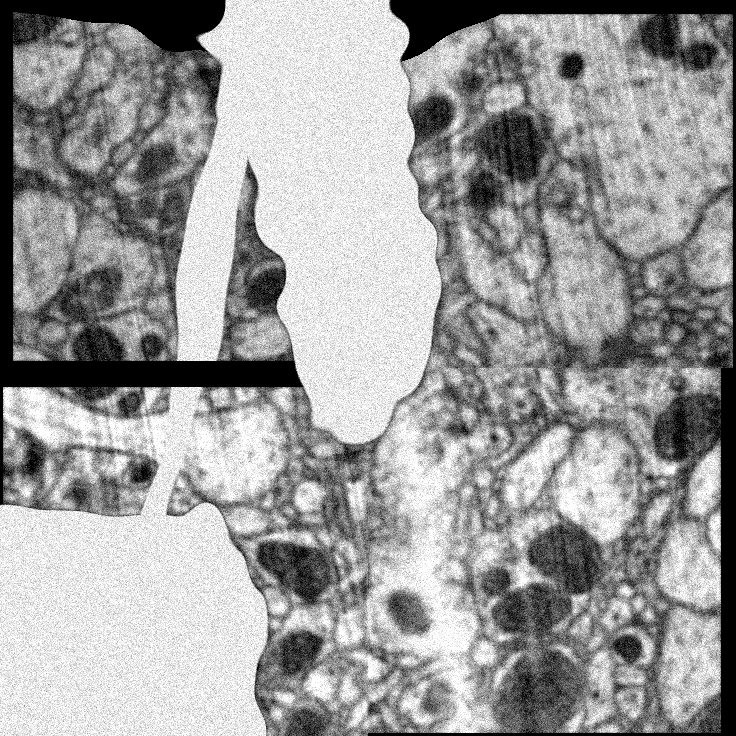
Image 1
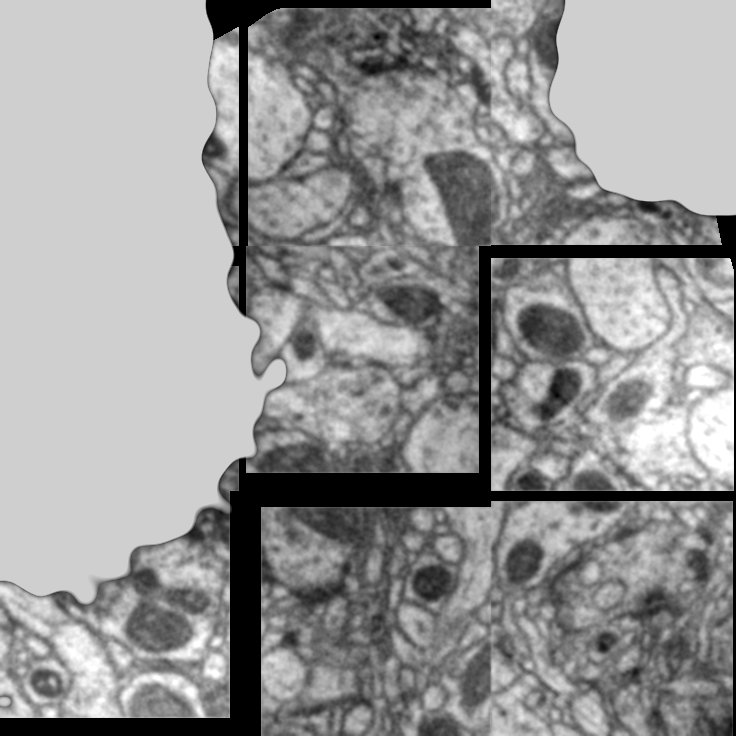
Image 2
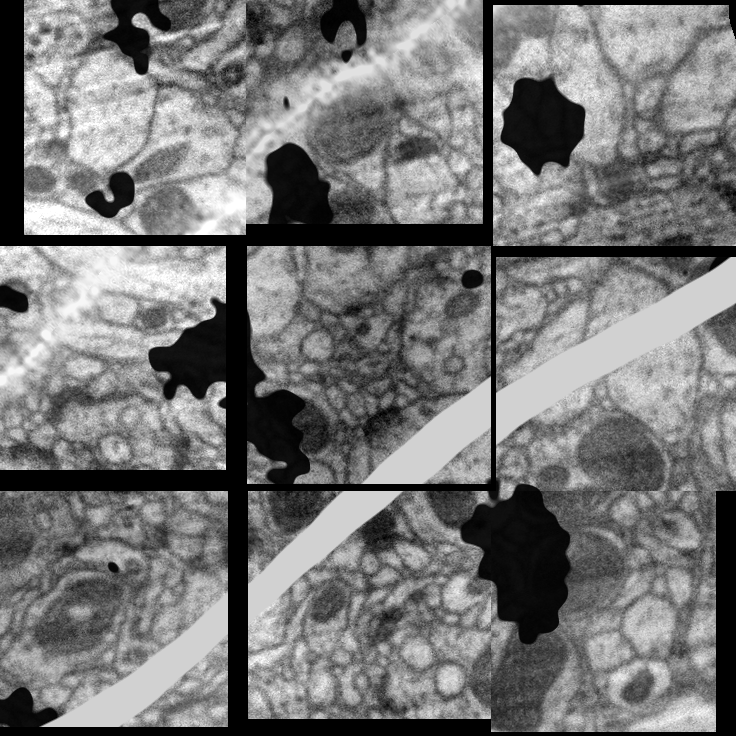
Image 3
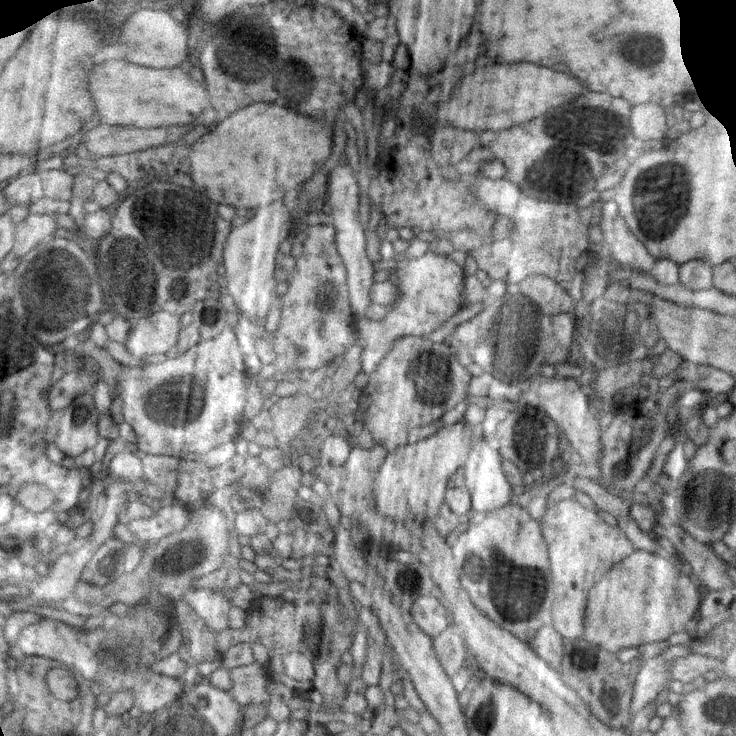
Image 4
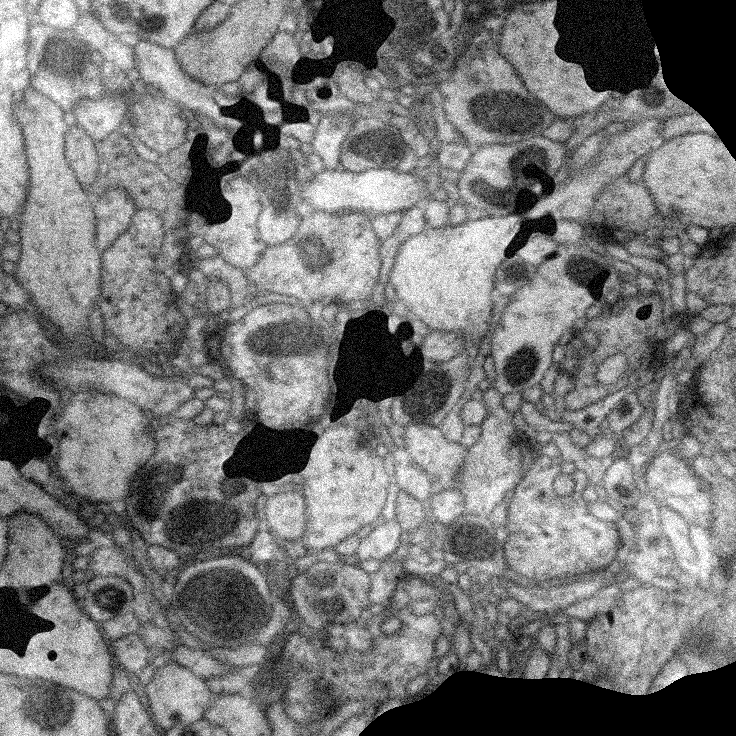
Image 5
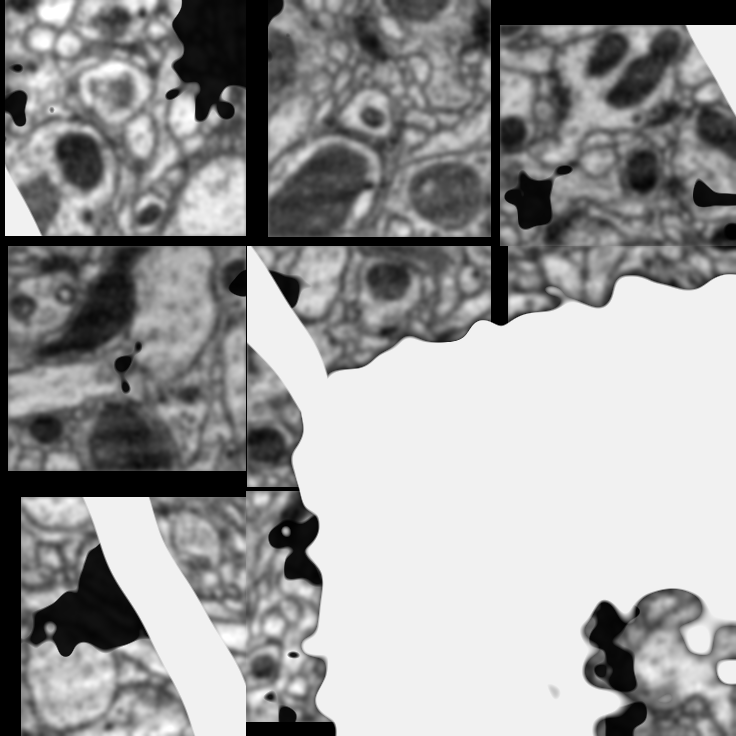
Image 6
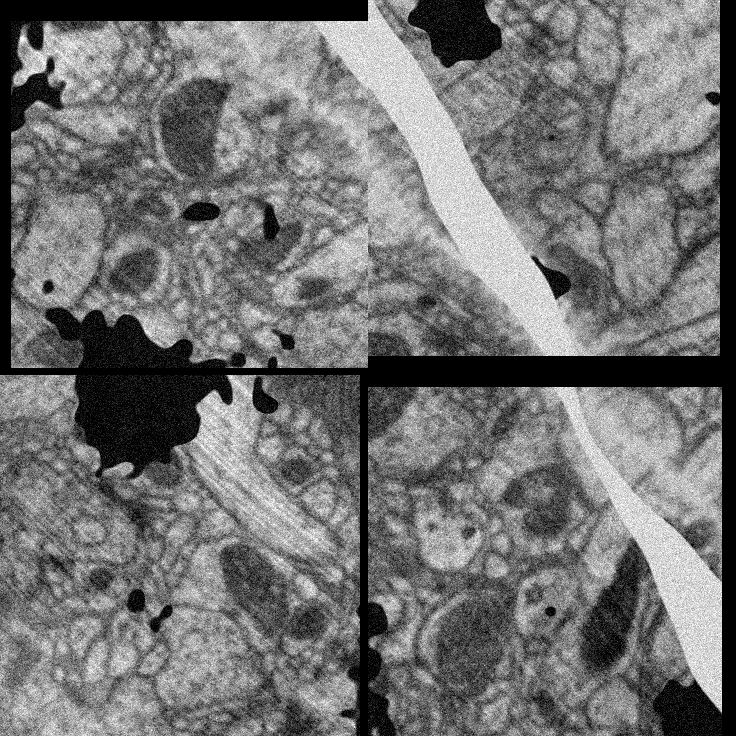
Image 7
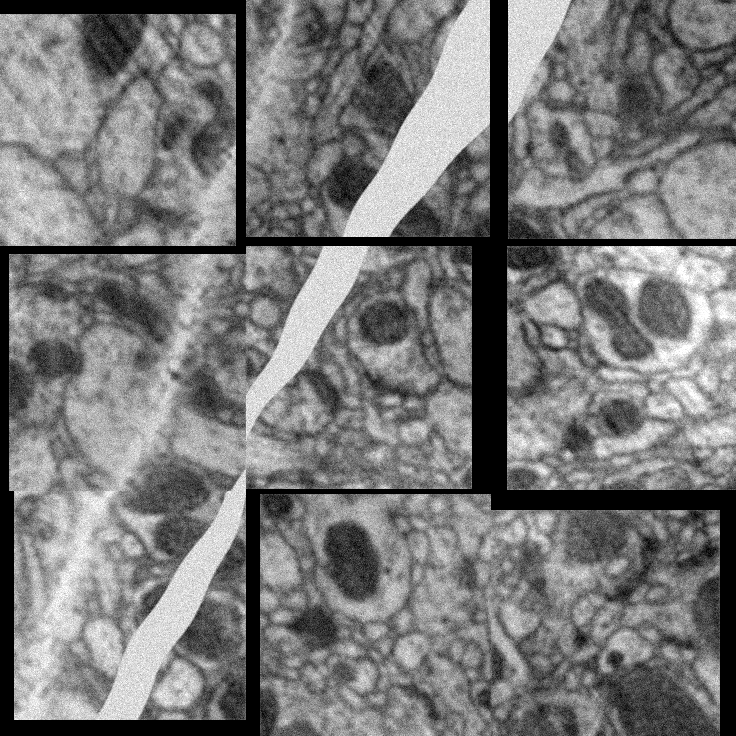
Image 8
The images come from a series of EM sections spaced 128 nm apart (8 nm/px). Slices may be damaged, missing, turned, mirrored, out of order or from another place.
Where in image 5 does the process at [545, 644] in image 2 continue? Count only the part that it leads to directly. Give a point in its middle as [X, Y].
[595, 468]

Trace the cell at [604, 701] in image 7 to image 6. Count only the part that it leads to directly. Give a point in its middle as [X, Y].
[184, 114]

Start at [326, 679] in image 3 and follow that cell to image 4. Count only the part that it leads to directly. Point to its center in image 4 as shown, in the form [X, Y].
[166, 481]

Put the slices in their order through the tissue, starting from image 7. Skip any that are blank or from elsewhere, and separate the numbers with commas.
7, 2, 5, 1, 3, 4, 8, 6

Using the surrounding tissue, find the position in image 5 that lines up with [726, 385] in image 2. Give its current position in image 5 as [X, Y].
[687, 132]

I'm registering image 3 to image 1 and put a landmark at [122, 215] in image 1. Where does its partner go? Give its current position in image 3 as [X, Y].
[197, 87]

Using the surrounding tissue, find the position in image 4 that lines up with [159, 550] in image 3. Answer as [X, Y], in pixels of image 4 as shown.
[203, 668]

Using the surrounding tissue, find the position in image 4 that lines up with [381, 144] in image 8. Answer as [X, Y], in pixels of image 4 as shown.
[572, 337]

